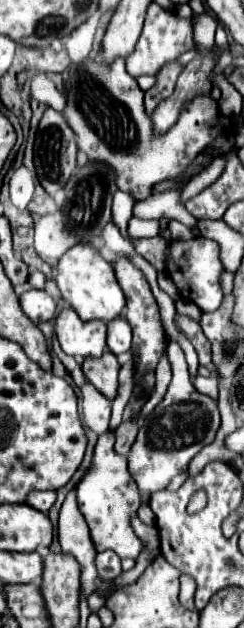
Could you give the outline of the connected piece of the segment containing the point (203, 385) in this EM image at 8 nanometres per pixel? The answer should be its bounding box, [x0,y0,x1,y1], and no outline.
[195,375,217,399]

